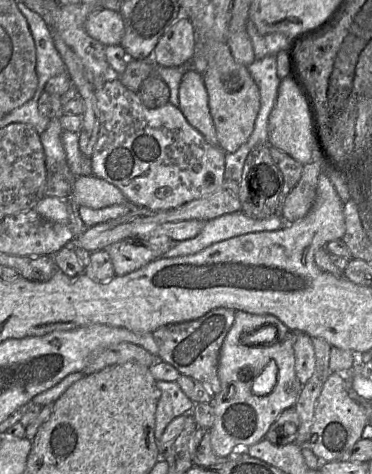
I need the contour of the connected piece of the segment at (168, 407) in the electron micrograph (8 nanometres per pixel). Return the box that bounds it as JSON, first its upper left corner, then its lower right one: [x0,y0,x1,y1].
[155,381,195,439]

